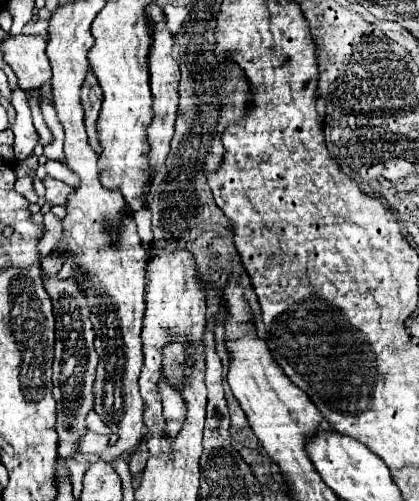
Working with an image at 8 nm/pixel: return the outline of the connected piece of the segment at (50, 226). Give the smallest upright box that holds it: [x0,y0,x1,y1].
[39,211,63,257]

